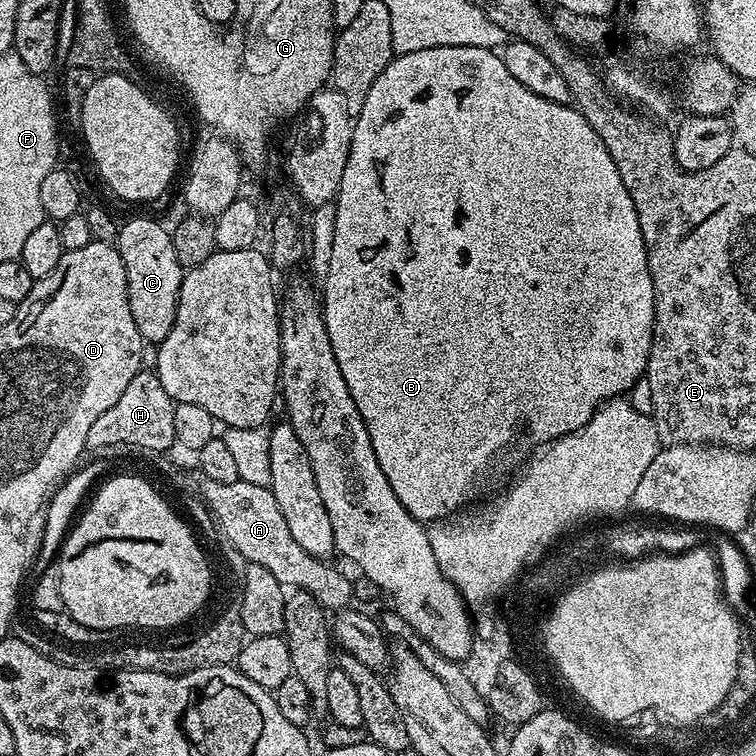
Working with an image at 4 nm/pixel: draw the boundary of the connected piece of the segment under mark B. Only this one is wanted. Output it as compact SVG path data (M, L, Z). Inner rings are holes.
M438 46L436 49L393 55L386 70L382 70L374 86L370 86L370 94L366 94L366 102L354 118L350 154L346 158L346 170L342 170L342 186L338 190L334 203L336 206L334 247L330 250L330 266L322 278L322 284L324 284L322 307L326 334L330 334L330 346L334 346L334 358L338 358L338 370L342 370L342 378L346 378L346 386L354 398L354 406L358 406L358 414L362 414L362 422L366 422L366 434L370 434L370 446L374 446L374 458L378 458L378 466L382 466L382 474L386 474L386 482L390 482L394 494L398 494L398 502L406 506L406 510L415 520L440 522L459 513L460 503L467 498L476 475L487 466L488 460L494 459L519 434L520 428L528 424L528 432L536 442L562 438L586 426L605 402L623 397L647 373L652 331L656 321L654 282L650 278L650 266L646 258L646 246L642 242L642 230L638 226L638 214L622 182L622 174L618 174L618 166L614 166L614 158L610 158L610 150L602 146L602 138L598 138L594 126L586 122L579 108L550 102L550 98L538 98L538 94L526 90L526 86L522 86L522 82L517 82L511 76L510 70L506 70L506 62L502 62L502 58L495 51L479 49L478 46Z

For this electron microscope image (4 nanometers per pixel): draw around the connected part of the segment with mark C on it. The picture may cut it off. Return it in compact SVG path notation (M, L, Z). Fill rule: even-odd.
M136 216L120 224L115 246L118 254L122 254L122 262L126 262L126 282L134 326L138 326L138 334L142 334L144 342L160 345L174 326L178 294L185 274L185 269L178 262L178 254L174 254L172 233L148 216Z

